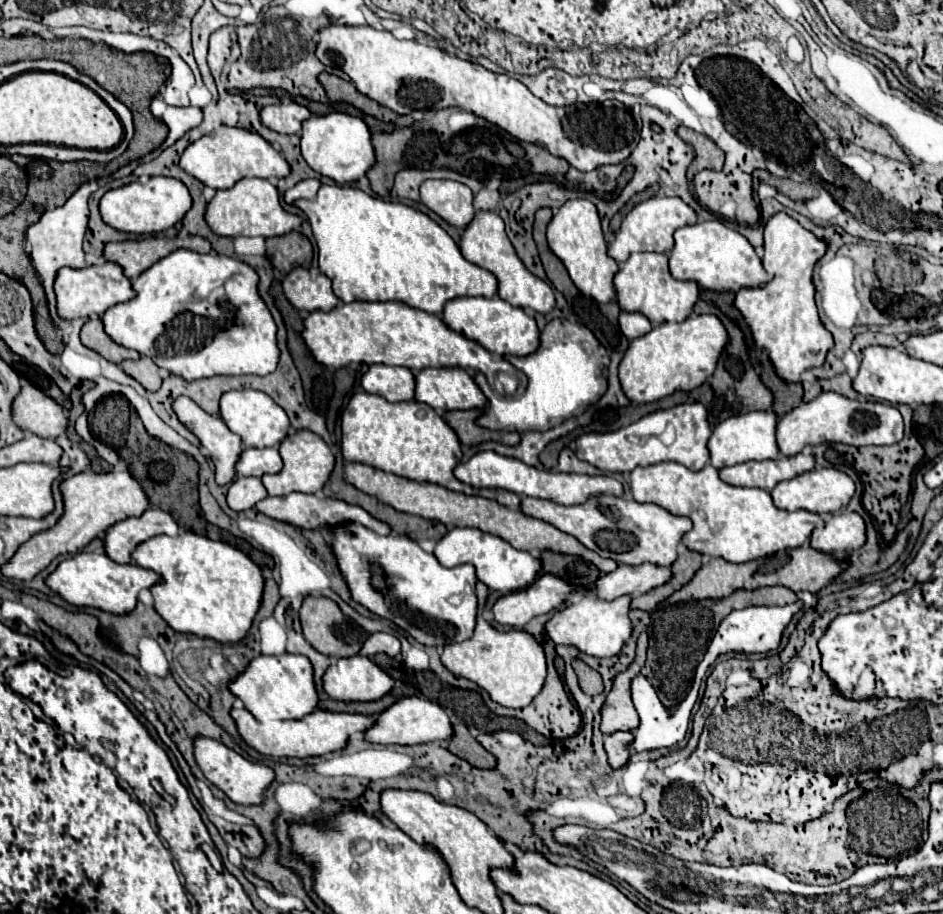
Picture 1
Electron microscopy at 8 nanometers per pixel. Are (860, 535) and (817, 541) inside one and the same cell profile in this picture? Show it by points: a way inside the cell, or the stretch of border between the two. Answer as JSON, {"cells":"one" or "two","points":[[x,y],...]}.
{"cells":"one","points":[[839,544]]}

